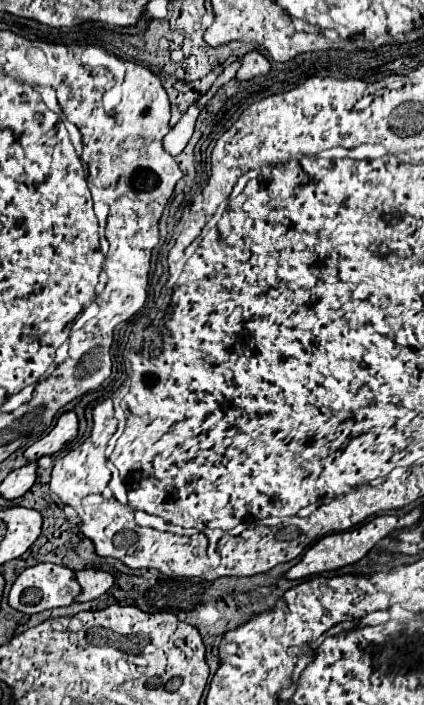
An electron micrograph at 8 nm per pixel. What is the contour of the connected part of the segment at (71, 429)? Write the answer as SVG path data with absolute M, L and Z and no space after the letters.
M65 412L61 414L61 418L57 420L57 424L53 426L53 430L39 438L37 442L33 442L27 450L25 450L25 458L29 462L41 458L41 456L51 456L55 452L59 452L65 444L69 444L71 440L75 440L77 436L77 416L75 412Z

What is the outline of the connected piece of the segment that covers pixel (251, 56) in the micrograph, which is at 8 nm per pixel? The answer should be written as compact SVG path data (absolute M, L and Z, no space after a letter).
M253 50L241 58L241 68L237 72L237 80L249 80L253 76L267 74L267 72L269 72L269 60L263 54L259 54L257 50Z

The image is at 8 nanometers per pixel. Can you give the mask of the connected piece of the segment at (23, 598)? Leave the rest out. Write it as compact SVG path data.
M37 564L37 566L25 568L17 576L17 580L13 582L11 592L9 592L9 606L23 614L37 614L43 610L59 608L59 606L69 606L75 600L75 596L79 594L79 590L81 588L75 580L73 570L69 570L65 566L57 566L57 564Z

